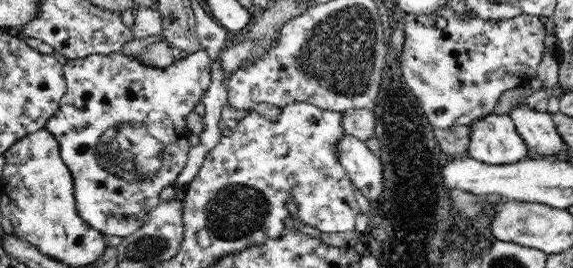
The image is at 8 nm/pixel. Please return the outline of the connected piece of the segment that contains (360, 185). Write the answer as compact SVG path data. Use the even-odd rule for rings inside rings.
M345 134L337 145L337 156L350 180L367 198L373 201L383 193L383 163L363 141Z

